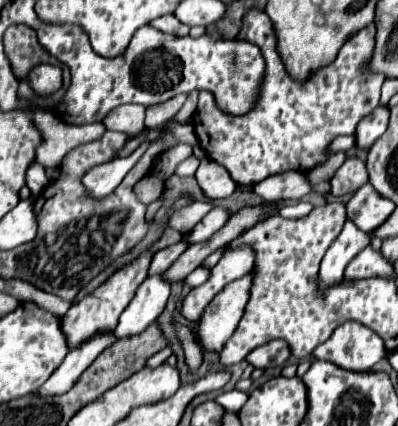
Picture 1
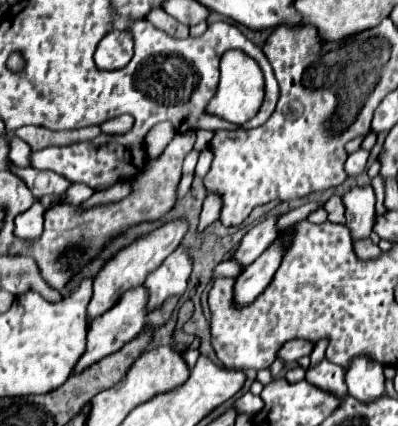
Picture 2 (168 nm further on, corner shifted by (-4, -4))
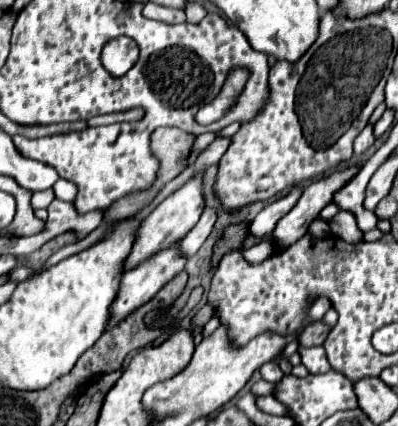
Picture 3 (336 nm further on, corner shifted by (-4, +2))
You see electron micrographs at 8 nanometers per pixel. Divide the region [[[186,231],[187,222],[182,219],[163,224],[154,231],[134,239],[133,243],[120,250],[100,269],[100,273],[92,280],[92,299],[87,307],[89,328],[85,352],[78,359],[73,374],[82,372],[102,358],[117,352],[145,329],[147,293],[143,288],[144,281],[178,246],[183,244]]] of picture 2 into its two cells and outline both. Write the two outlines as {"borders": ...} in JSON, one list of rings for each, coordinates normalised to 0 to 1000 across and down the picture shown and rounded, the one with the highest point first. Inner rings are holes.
{"borders":[[[[435,516],[435,521],[399,531],[387,542],[344,556],[319,582],[289,596],[286,606],[274,610],[251,631],[251,641],[231,657],[231,702],[219,721],[224,758],[231,758],[236,749],[281,725],[314,685],[324,685],[332,676],[359,671],[369,648],[387,638],[447,577],[460,573],[460,554],[467,552],[467,542],[470,521],[465,516]]],[[[359,671],[332,676],[324,685],[314,685],[294,714],[281,725],[266,730],[264,737],[249,742],[224,758],[219,779],[219,803],[214,826],[206,838],[196,843],[191,862],[186,862],[183,878],[216,869],[231,854],[249,850],[256,840],[294,826],[312,808],[334,798],[347,782],[352,782],[369,763],[369,735],[364,716],[369,709],[369,688]]]]}

